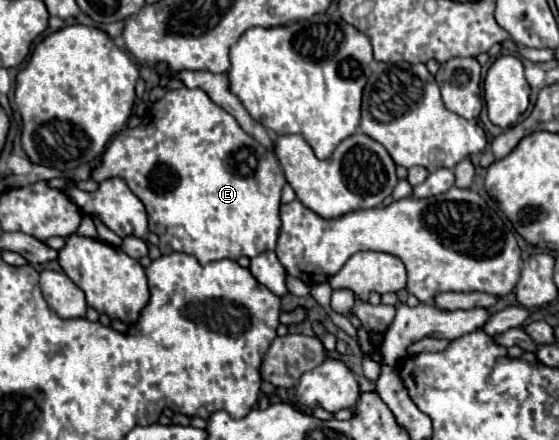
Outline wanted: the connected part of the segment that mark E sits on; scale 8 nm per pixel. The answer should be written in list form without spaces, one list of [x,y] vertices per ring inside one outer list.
[[[178,88],[178,90],[170,90],[164,94],[162,100],[154,102],[150,112],[144,116],[142,124],[136,126],[136,128],[126,128],[122,130],[120,134],[116,134],[108,148],[106,148],[106,154],[102,158],[102,166],[98,166],[94,172],[92,172],[92,178],[96,182],[104,182],[108,178],[122,178],[128,188],[142,200],[142,204],[146,206],[146,212],[148,212],[148,222],[150,222],[150,230],[158,234],[160,238],[160,252],[162,254],[170,254],[170,252],[184,252],[184,254],[190,254],[194,256],[202,266],[208,264],[208,262],[216,262],[216,260],[224,260],[224,258],[230,258],[230,260],[238,260],[240,256],[248,256],[248,258],[254,258],[262,252],[268,252],[268,250],[274,250],[276,248],[276,238],[278,238],[278,232],[280,232],[280,216],[278,216],[278,208],[280,208],[280,194],[282,194],[282,186],[286,182],[284,174],[282,174],[282,168],[280,168],[280,162],[278,158],[270,152],[270,150],[264,150],[264,146],[260,146],[252,136],[248,136],[236,122],[236,118],[232,114],[228,114],[226,110],[222,110],[218,104],[214,104],[208,94],[200,88]]]

